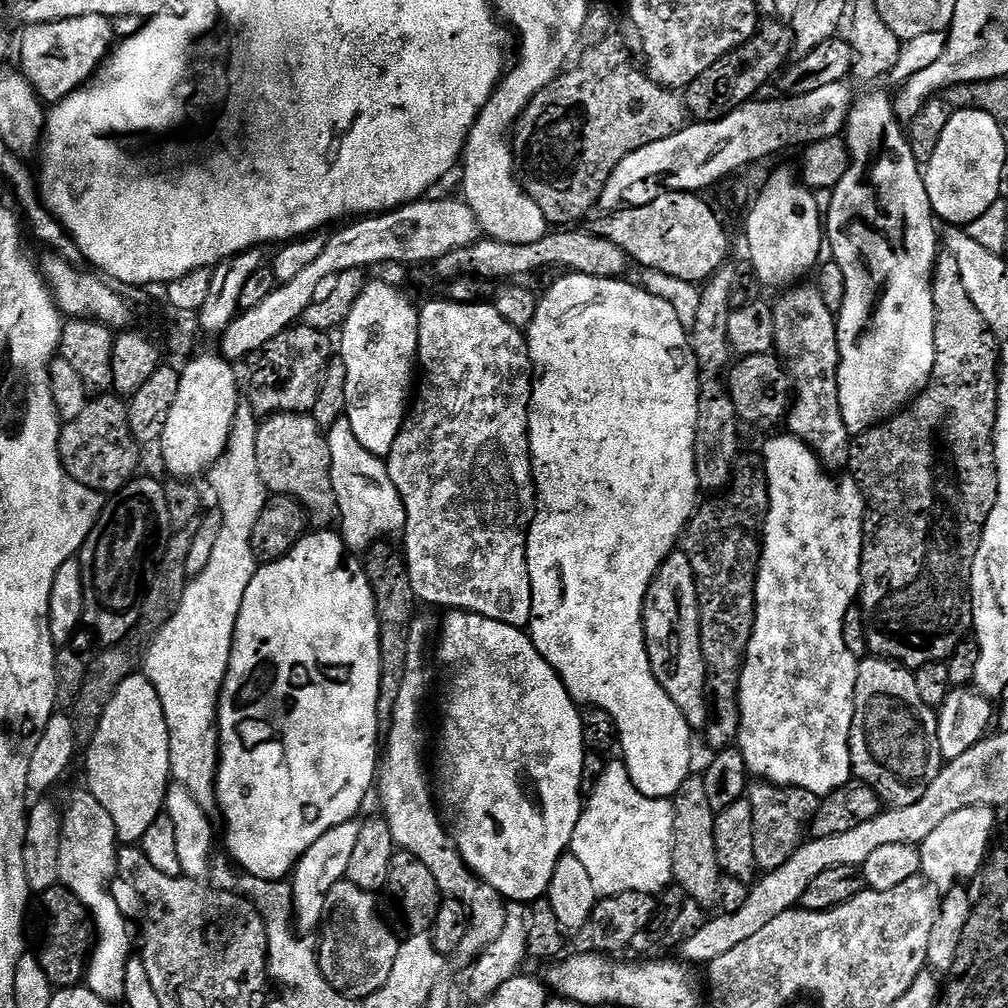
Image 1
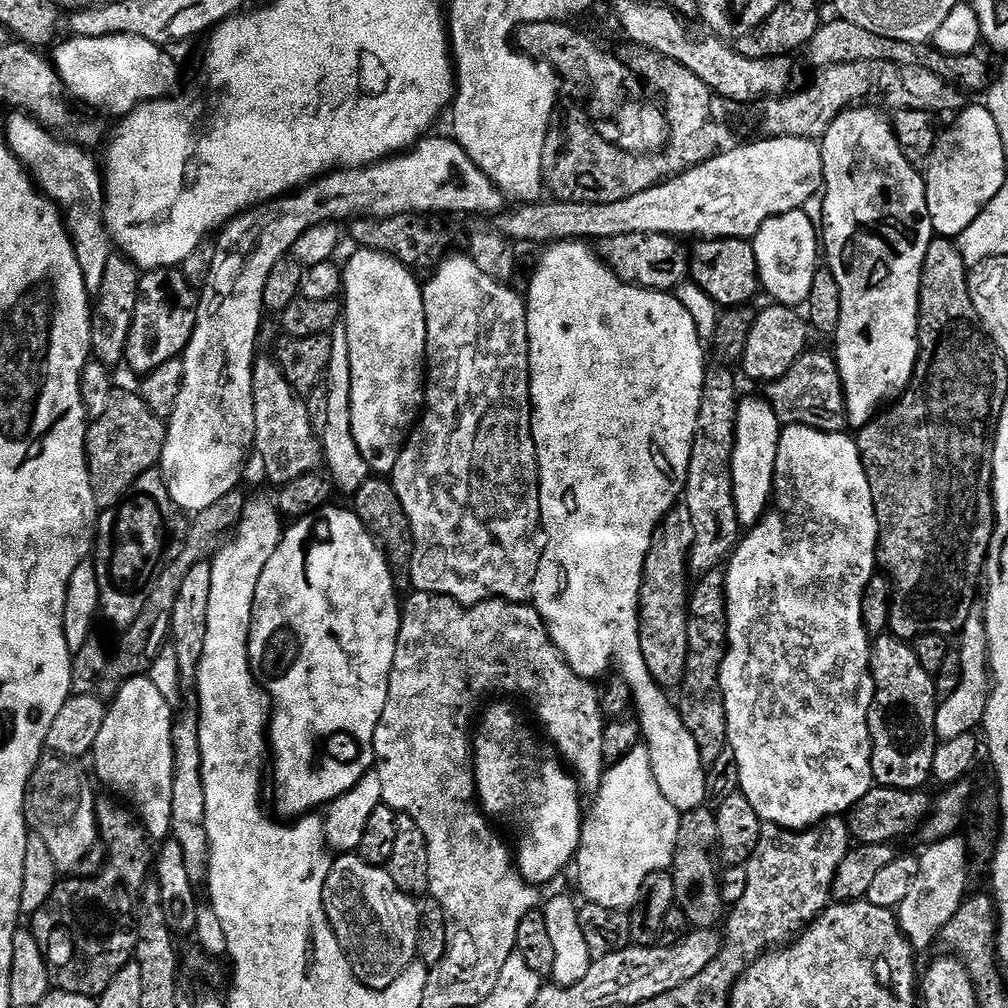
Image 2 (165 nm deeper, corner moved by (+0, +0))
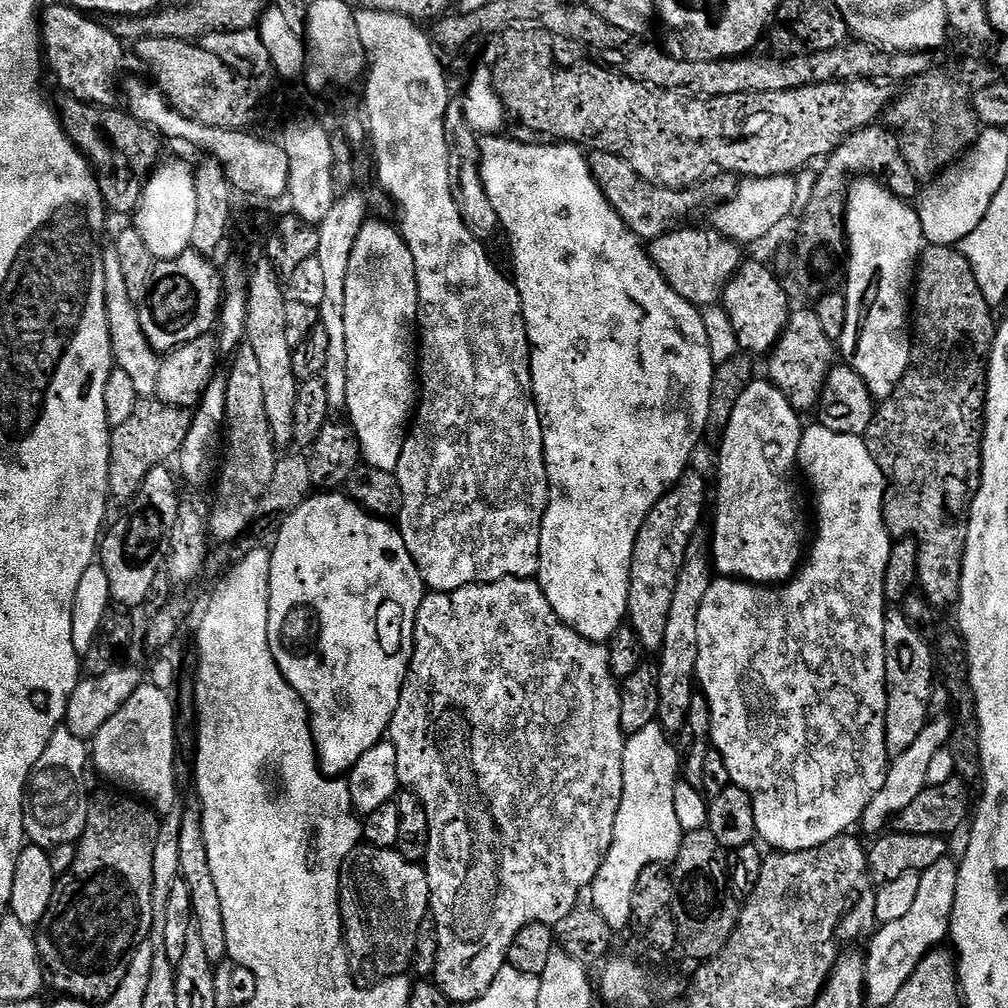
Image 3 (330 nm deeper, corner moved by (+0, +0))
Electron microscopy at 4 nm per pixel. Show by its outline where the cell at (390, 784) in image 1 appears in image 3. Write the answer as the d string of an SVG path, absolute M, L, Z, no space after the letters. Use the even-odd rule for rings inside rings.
M509 578L493 584L471 584L453 592L425 595L416 615L412 643L412 660L392 719L390 739L398 754L400 787L413 792L409 793L424 809L428 819L428 902L438 940L434 983L453 1005L467 1006L471 1000L477 1000L490 990L490 982L494 982L505 968L510 946L523 928L531 924L555 926L576 911L581 903L580 891L591 885L614 842L614 822L624 785L626 733L620 725L622 690L612 676L609 649L603 643L582 638L562 623L535 579Z

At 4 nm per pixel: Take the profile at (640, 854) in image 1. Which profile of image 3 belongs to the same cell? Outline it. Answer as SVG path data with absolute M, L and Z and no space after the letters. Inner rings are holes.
M659 731L651 732L634 732L627 737L624 746L624 785L614 822L614 842L590 885L591 907L606 918L616 934L632 923L631 899L639 875L652 865L675 860L685 834L674 810L674 787L678 781L676 752L668 745L667 735Z

